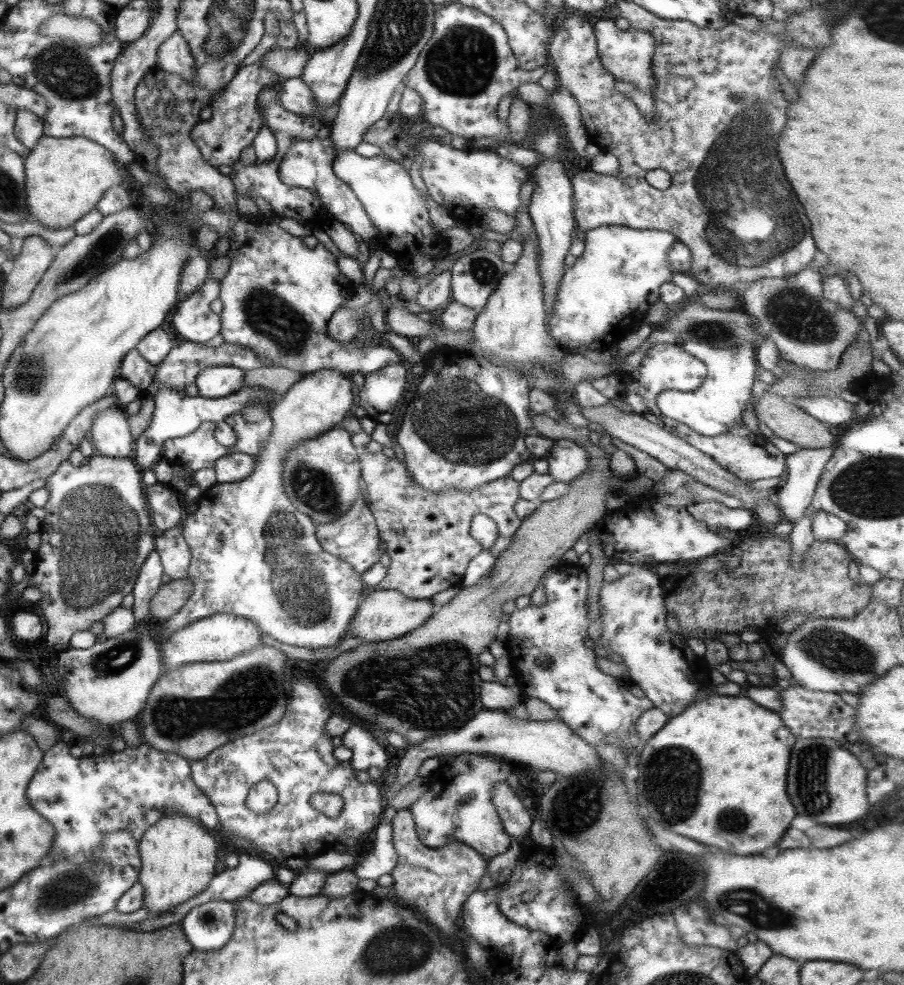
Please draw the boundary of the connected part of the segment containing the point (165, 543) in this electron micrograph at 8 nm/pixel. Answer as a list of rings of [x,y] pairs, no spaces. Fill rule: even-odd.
[[[173,527],[154,537],[154,552],[159,556],[163,572],[171,580],[185,579],[190,553],[180,527]]]

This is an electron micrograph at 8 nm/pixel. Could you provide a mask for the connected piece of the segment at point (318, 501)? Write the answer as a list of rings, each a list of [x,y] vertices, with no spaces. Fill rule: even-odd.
[[[342,426],[331,427],[315,438],[299,441],[289,451],[285,451],[285,455],[281,459],[285,497],[299,513],[306,515],[314,525],[326,524],[344,514],[357,498],[361,498],[359,492],[361,463],[359,463],[358,453],[359,451],[351,444],[348,432]]]

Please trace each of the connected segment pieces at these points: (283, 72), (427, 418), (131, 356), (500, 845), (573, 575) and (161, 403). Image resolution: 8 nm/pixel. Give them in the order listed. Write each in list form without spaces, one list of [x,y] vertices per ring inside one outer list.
[[[271,48],[265,55],[261,55],[259,62],[262,62],[262,66],[264,66],[266,70],[273,72],[280,81],[301,77],[309,56],[305,50],[298,48]]]
[[[449,345],[443,346],[441,350],[428,351],[427,356],[423,379],[407,404],[399,432],[392,436],[404,452],[411,479],[430,494],[444,492],[453,486],[468,492],[481,484],[507,477],[516,464],[525,463],[530,458],[524,438],[527,436],[527,429],[533,426],[527,413],[528,392],[534,387],[533,378],[484,362],[480,358],[473,358],[466,351],[452,349]]]
[[[130,350],[123,356],[117,378],[125,379],[131,386],[145,390],[154,379],[156,365],[149,364],[136,350]]]
[[[463,753],[453,757],[451,762],[439,765],[431,774],[426,776],[426,791],[407,809],[413,817],[417,838],[427,848],[439,848],[451,841],[459,841],[487,858],[503,854],[511,844],[509,835],[505,833],[495,806],[491,802],[491,787],[497,781],[507,779],[507,773],[511,773],[510,763],[483,754]]]
[[[577,564],[557,565],[547,571],[540,578],[541,586],[545,590],[546,600],[542,606],[527,605],[515,609],[508,615],[509,632],[504,646],[514,673],[518,677],[517,685],[521,688],[525,698],[536,698],[543,701],[551,709],[555,709],[556,718],[563,721],[571,732],[580,736],[583,741],[593,748],[601,743],[627,747],[626,756],[639,747],[639,740],[635,734],[635,722],[645,710],[653,708],[648,698],[638,698],[628,690],[628,681],[607,676],[595,666],[595,653],[591,648],[583,645],[583,638],[587,636],[587,610],[585,598],[587,594],[587,574],[585,568]]]
[[[161,384],[155,392],[151,392],[151,398],[153,399],[154,409],[152,412],[150,426],[147,427],[139,438],[135,440],[135,446],[133,446],[133,454],[131,460],[135,463],[135,467],[140,470],[147,470],[149,466],[152,466],[157,460],[161,458],[160,448],[164,444],[165,440],[171,438],[179,438],[186,434],[191,434],[195,428],[199,426],[200,422],[219,422],[227,418],[229,414],[241,410],[247,402],[265,402],[273,395],[267,394],[262,391],[262,387],[259,385],[247,385],[241,387],[237,392],[218,399],[207,399],[202,396],[187,396],[183,391],[175,392],[171,388],[167,388],[164,384]]]

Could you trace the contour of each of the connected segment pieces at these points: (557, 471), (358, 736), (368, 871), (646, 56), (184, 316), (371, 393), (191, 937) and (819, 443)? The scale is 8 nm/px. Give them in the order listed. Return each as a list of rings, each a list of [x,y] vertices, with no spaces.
[[[561,438],[553,441],[545,460],[553,481],[569,484],[587,469],[589,456],[579,444]]]
[[[352,724],[340,736],[341,744],[351,750],[352,756],[349,760],[353,772],[366,771],[371,766],[383,769],[387,766],[387,754],[385,748],[380,746],[373,736],[363,730],[360,724]]]
[[[383,818],[375,827],[373,846],[366,857],[353,866],[353,873],[360,883],[374,883],[379,876],[391,874],[397,854],[391,840],[391,823]]]
[[[597,20],[592,27],[594,52],[599,57],[601,69],[607,70],[609,75],[620,82],[628,83],[633,89],[641,92],[651,92],[654,80],[652,79],[651,54],[655,51],[655,40],[643,30],[629,28],[624,32],[619,30],[613,20]]]
[[[207,272],[207,278],[195,292],[187,298],[177,300],[171,320],[177,334],[186,341],[205,344],[220,331],[219,315],[209,308],[218,297],[220,287]]]
[[[401,361],[363,374],[363,386],[355,391],[360,413],[371,418],[375,424],[387,424],[391,420],[391,412],[397,400],[401,398],[407,376],[405,372],[406,363]]]
[[[207,901],[193,906],[180,920],[191,950],[210,951],[225,946],[235,922],[235,901]]]
[[[764,392],[755,405],[756,419],[774,436],[793,442],[798,448],[825,448],[833,435],[828,426],[803,412],[797,404],[789,404],[775,393]]]

